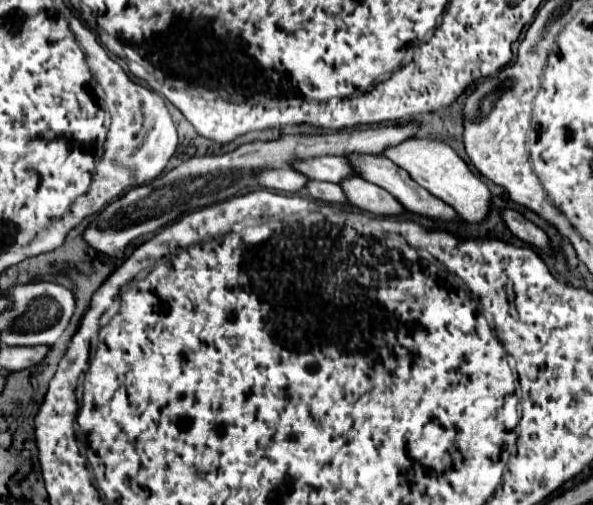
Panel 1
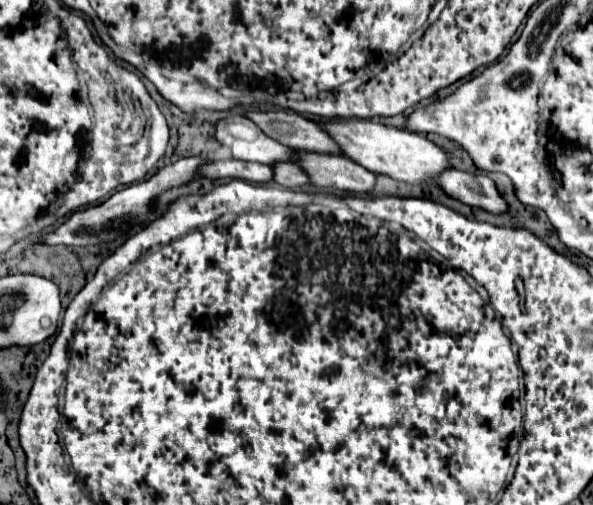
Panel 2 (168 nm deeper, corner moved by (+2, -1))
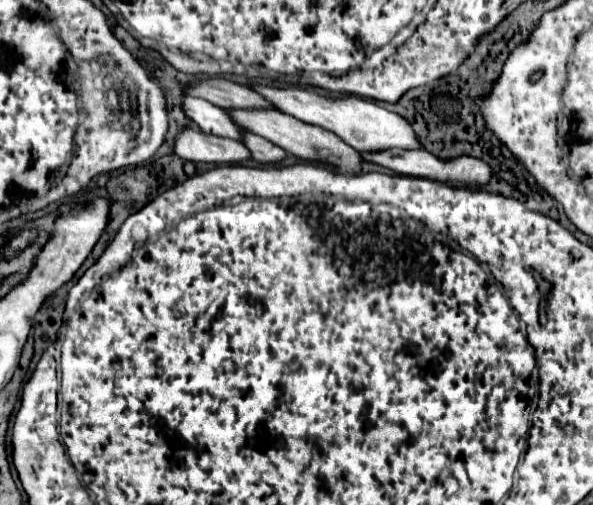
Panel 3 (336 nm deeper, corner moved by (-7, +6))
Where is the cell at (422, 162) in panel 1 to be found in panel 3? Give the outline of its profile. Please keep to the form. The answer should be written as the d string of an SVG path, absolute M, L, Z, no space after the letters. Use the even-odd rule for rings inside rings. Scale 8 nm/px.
M250 82L248 86L254 92L258 92L262 98L268 98L268 102L272 102L272 106L276 110L280 110L288 116L294 116L306 124L314 124L314 126L334 132L338 138L342 138L348 146L352 146L358 152L364 152L364 150L378 152L378 150L388 150L388 148L406 148L406 150L420 148L420 142L418 142L414 130L410 128L410 124L402 116L378 106L372 100L364 100L364 98L348 96L348 94L324 96L308 86L306 88L304 86L274 88L274 86L264 86L264 84L256 84L256 82Z

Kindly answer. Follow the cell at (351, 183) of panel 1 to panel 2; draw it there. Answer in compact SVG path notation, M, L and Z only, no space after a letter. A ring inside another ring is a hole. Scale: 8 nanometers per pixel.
M301 151L299 167L305 169L321 191L343 191L343 193L369 193L375 189L377 175L367 171L355 161L335 155L317 155Z

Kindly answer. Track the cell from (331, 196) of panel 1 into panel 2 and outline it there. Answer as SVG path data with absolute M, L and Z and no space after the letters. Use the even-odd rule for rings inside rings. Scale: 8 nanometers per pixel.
M279 163L273 167L273 171L275 183L279 183L285 189L303 189L313 185L307 173L303 173L303 169L299 169L295 163Z

